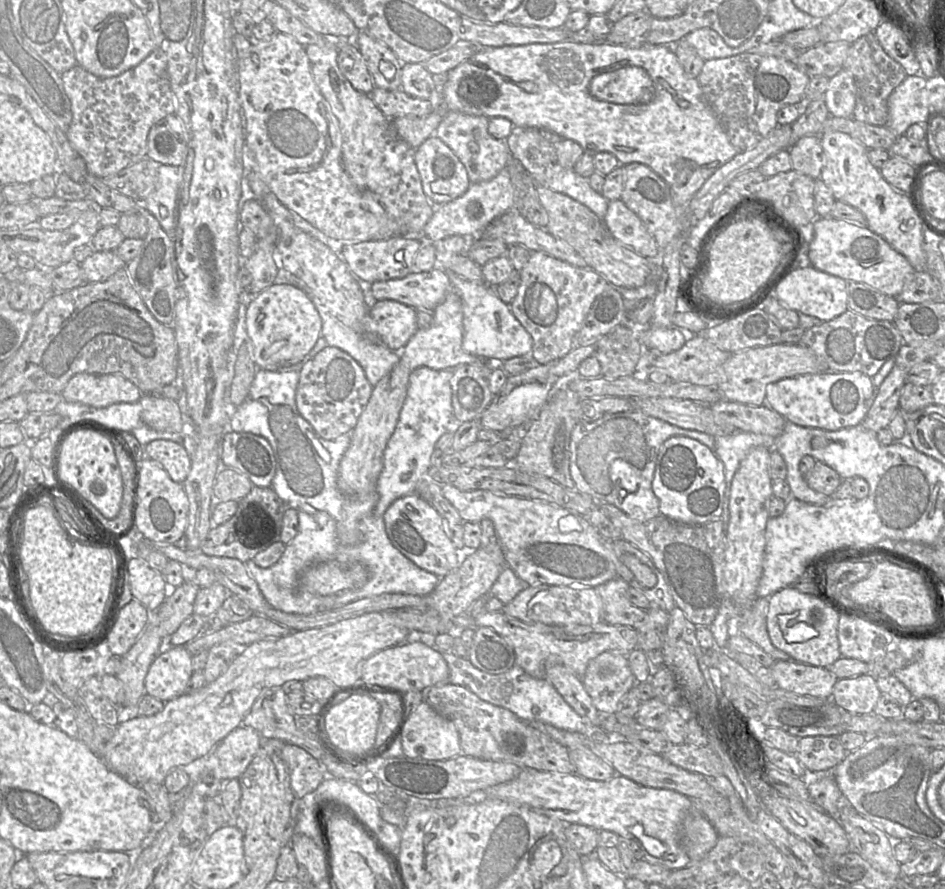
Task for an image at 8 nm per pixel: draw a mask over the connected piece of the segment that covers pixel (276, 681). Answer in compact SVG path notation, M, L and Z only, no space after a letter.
M378 611L365 613L363 615L341 620L331 625L310 628L301 631L292 631L291 634L281 637L279 639L264 639L256 641L246 647L238 650L238 654L232 660L231 664L227 670L220 675L215 681L205 684L201 689L192 692L185 693L173 700L165 702L164 708L161 712L152 716L138 716L134 713L128 713L124 716L124 719L116 726L116 732L114 736L103 745L103 761L108 766L109 769L116 772L123 778L125 778L130 784L136 786L139 782L152 781L158 784L163 784L166 775L170 770L178 767L190 764L196 759L202 756L207 756L213 749L233 730L242 725L243 719L250 711L256 699L261 695L261 693L267 688L274 686L282 686L285 682L291 680L305 681L313 677L325 677L331 680L336 686L349 686L357 684L361 679L361 667L363 662L370 656L383 649L399 645L407 641L408 629L403 626L403 622L397 617L396 611Z

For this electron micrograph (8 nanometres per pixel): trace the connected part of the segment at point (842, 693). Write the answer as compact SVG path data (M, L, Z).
M872 673L838 679L831 701L842 711L871 714L882 695Z

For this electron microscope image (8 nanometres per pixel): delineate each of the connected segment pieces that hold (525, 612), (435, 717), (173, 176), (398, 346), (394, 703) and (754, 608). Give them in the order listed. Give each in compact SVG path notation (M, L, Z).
M532 585L523 589L502 611L525 623L548 626L591 626L602 621L601 600L594 588L578 586Z
M422 701L408 716L401 742L404 756L431 761L452 759L461 754L455 724Z
M161 164L158 167L157 188L142 205L159 222L166 233L174 240L176 225L177 196L183 181L184 166Z
M379 300L363 320L363 335L377 335L394 352L400 352L419 329L416 310L394 300Z
M375 692L372 697L381 705L380 719L375 740L375 747L382 747L399 726L402 703L395 694Z
M758 598L740 617L740 633L758 645L776 660L792 660L790 656L777 649L771 642L766 624L768 598Z

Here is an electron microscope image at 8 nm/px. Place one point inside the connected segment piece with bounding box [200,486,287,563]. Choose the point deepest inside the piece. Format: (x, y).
(254, 527)

